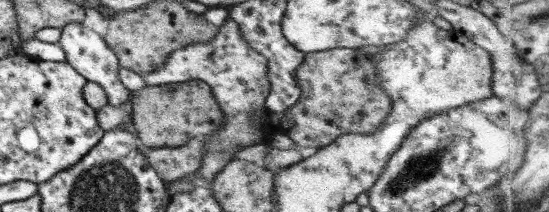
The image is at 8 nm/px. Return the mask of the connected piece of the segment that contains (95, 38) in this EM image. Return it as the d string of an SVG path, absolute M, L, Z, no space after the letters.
M68 23L61 28L61 37L57 43L65 52L65 61L76 69L76 72L84 76L86 81L98 84L103 88L108 97L108 105L119 107L128 102L130 91L118 80L118 57L100 34L83 26L82 23Z

